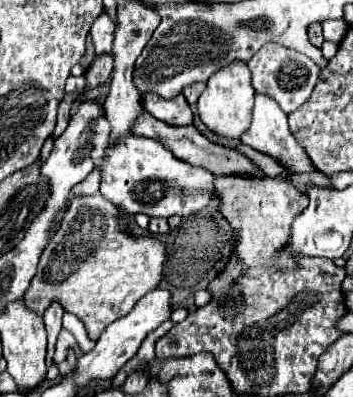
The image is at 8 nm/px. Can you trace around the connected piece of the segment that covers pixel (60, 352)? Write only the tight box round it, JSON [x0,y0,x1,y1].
[54,328,84,364]

